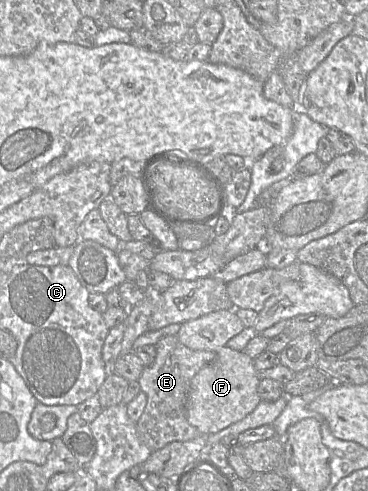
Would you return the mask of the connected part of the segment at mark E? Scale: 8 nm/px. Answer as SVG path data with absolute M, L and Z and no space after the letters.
M177 335L165 336L155 346L156 358L150 366L144 367L138 380L141 391L147 396L147 402L136 423L140 441L151 452L169 443L189 441L200 435L198 429L188 423L186 417L189 386L193 377L216 358L214 351L189 349L179 341Z

